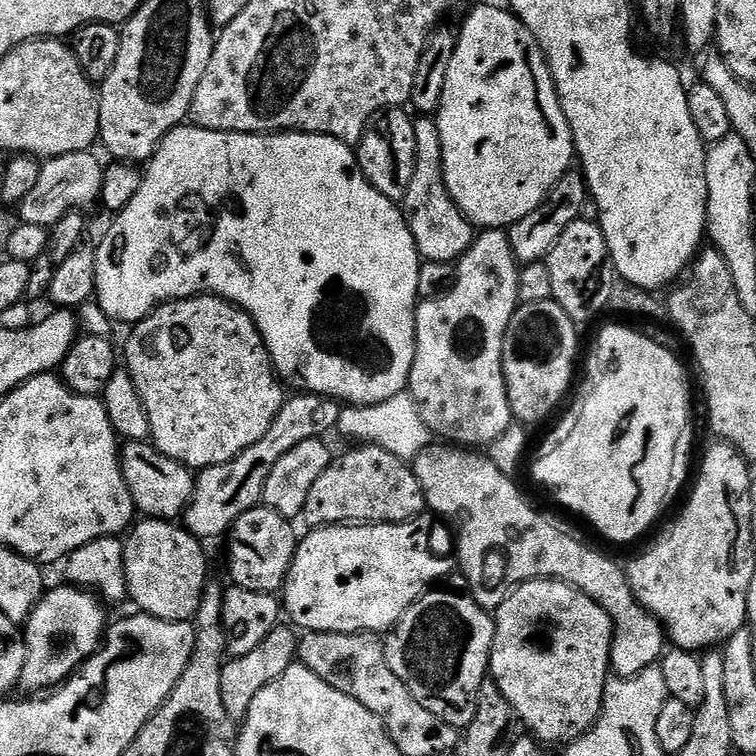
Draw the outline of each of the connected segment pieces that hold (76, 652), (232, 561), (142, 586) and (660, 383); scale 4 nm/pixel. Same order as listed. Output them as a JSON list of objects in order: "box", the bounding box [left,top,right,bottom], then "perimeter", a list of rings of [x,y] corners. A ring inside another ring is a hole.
[{"box":[19,587,105,694],"perimeter":[[[49,587],[23,625],[24,665],[19,687],[28,691],[25,693],[40,694],[63,684],[96,653],[105,639],[105,605],[91,591],[63,587]]]},{"box":[226,506,298,593],"perimeter":[[[257,506],[246,510],[246,514],[232,524],[226,537],[231,583],[255,592],[279,593],[288,577],[298,543],[298,532],[292,527],[293,521],[269,508]]]},{"box":[124,519,210,621],"perimeter":[[[141,519],[124,540],[126,582],[131,603],[136,603],[140,607],[137,609],[146,616],[191,621],[210,580],[204,548],[205,545],[179,523]]]},{"box":[532,324,692,544],"perimeter":[[[612,324],[604,328],[596,336],[592,344],[592,353],[588,356],[588,373],[584,376],[584,401],[580,404],[580,413],[576,416],[576,425],[568,432],[568,437],[561,444],[556,444],[532,468],[532,476],[544,488],[552,491],[552,496],[564,508],[585,516],[608,540],[617,540],[620,544],[628,544],[636,540],[656,519],[664,508],[664,503],[676,492],[676,487],[684,480],[688,472],[688,451],[692,448],[692,436],[688,433],[688,423],[692,420],[692,400],[688,397],[688,380],[684,377],[684,368],[680,365],[681,357],[675,352],[658,346],[658,342],[650,342],[643,331],[623,328],[620,324]]]}]

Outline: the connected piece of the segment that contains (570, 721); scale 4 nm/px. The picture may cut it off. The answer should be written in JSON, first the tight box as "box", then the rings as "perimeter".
{"box":[490,580,612,746],"perimeter":[[[527,580],[515,588],[495,609],[496,633],[492,643],[490,679],[516,711],[519,723],[541,745],[567,746],[585,736],[600,717],[604,688],[612,666],[612,619],[598,602],[564,580]]]}

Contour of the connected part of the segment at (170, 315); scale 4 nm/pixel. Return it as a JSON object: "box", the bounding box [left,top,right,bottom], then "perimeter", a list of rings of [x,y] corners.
{"box":[122,294,286,470],"perimeter":[[[201,294],[190,296],[186,300],[170,300],[167,304],[161,304],[155,312],[145,316],[133,327],[130,338],[123,345],[122,360],[123,363],[124,360],[128,363],[125,364],[126,370],[130,374],[130,378],[134,378],[134,386],[142,398],[142,406],[146,410],[146,418],[150,422],[151,443],[159,452],[166,454],[166,458],[174,458],[174,462],[183,464],[189,470],[225,464],[238,454],[242,454],[242,450],[254,446],[254,442],[258,442],[258,438],[262,438],[262,434],[266,434],[266,430],[270,430],[278,410],[286,399],[285,385],[276,374],[276,368],[272,365],[272,356],[266,350],[266,342],[262,338],[258,326],[248,313],[241,310],[236,304],[222,299],[221,296]]]}

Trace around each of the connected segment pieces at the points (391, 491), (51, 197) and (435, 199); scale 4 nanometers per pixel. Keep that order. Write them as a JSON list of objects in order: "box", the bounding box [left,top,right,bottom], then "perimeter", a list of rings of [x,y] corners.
[{"box":[302,446,426,526],"perimeter":[[[356,446],[353,452],[345,456],[337,455],[330,466],[314,482],[306,506],[302,513],[303,519],[309,520],[312,526],[327,526],[330,524],[401,524],[407,520],[417,519],[420,511],[425,511],[426,505],[422,486],[418,482],[415,471],[405,461],[394,458],[394,454],[386,454],[386,450],[371,446]]]},{"box":[18,151,105,229],"perimeter":[[[91,151],[71,152],[45,159],[40,165],[38,183],[34,185],[34,190],[30,190],[30,194],[26,194],[26,198],[21,200],[18,205],[19,219],[26,224],[37,224],[43,228],[51,229],[52,225],[58,223],[67,212],[87,209],[87,204],[95,205],[100,198],[105,165],[99,164],[92,155]]]},{"box":[402,119,478,265],"perimeter":[[[417,119],[414,138],[416,139],[416,169],[414,178],[410,181],[410,190],[406,190],[406,198],[402,201],[404,221],[408,224],[410,234],[414,234],[414,242],[420,252],[421,261],[455,265],[466,254],[466,250],[470,250],[478,232],[462,214],[462,210],[458,210],[458,206],[446,190],[442,166],[442,138],[435,119]]]}]

